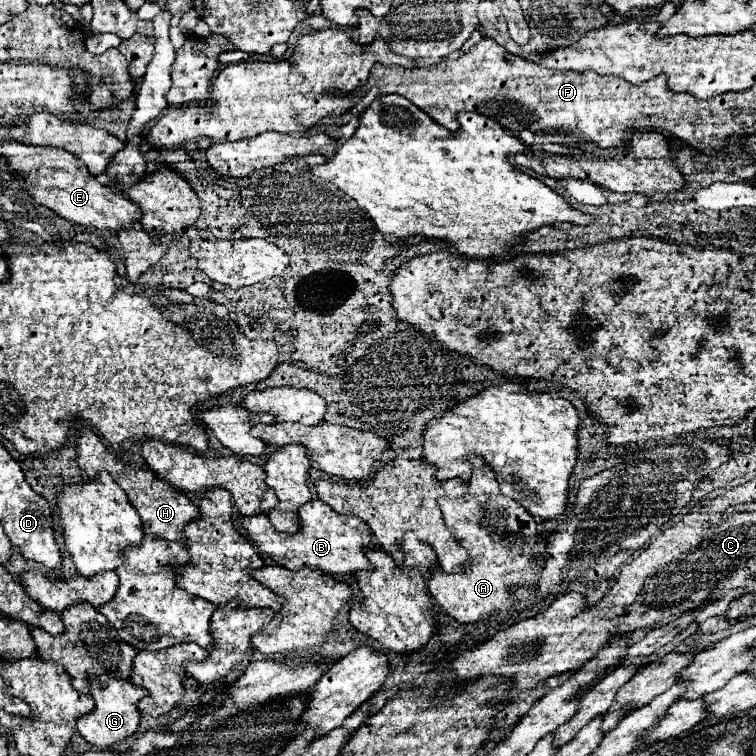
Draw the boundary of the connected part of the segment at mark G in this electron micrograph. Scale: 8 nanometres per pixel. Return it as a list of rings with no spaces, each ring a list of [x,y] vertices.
[[[112,676],[94,678],[92,680],[92,698],[96,702],[96,708],[92,714],[88,714],[88,716],[84,716],[84,720],[80,720],[78,732],[96,750],[106,750],[106,748],[126,742],[140,728],[142,716],[138,710],[138,702],[146,696],[148,696],[148,692],[144,692],[144,688],[136,688],[134,684],[130,684],[126,680],[116,680]]]

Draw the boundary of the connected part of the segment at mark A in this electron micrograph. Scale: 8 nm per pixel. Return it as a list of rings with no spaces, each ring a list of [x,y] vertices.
[[[470,456],[470,462],[472,478],[466,494],[458,500],[440,500],[440,508],[448,530],[460,540],[472,560],[468,572],[462,576],[436,570],[428,580],[428,590],[438,606],[460,624],[482,624],[490,614],[514,610],[516,598],[510,590],[514,586],[524,586],[528,580],[536,580],[542,564],[534,554],[538,544],[538,524],[534,518],[528,516],[520,504],[498,492],[496,474],[484,464],[484,460]]]

